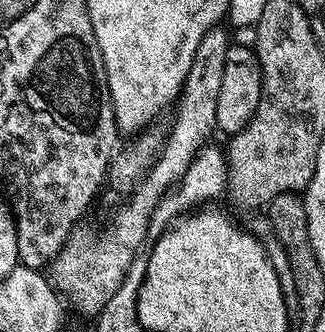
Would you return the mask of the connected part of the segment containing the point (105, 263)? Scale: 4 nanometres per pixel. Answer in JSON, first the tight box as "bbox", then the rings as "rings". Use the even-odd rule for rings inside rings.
{"bbox":[48,27,232,315],"rings":[[[222,27],[209,29],[204,34],[196,47],[196,55],[192,55],[192,67],[188,67],[186,82],[183,83],[182,92],[176,102],[178,110],[175,111],[174,122],[170,125],[171,133],[165,138],[162,152],[154,166],[138,188],[129,194],[127,201],[130,202],[111,219],[110,226],[103,233],[85,233],[82,227],[75,228],[58,257],[48,267],[48,277],[55,290],[67,302],[70,300],[80,312],[97,315],[112,299],[112,295],[116,295],[130,265],[139,256],[138,247],[151,230],[150,216],[158,206],[158,200],[170,192],[175,183],[182,180],[192,159],[207,140],[206,133],[215,132],[216,98],[220,95],[224,59],[228,59],[231,44],[232,38]]]}

